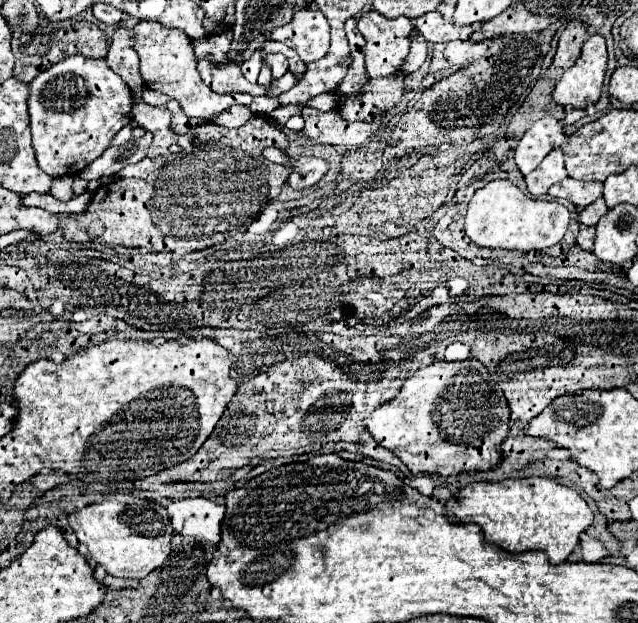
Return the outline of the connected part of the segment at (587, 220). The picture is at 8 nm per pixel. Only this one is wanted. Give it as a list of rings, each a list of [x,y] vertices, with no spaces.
[[[599,198],[599,200],[595,200],[591,206],[587,206],[587,208],[581,210],[581,214],[579,214],[579,222],[581,222],[583,226],[595,226],[595,224],[599,222],[599,218],[601,218],[607,210],[609,210],[609,208],[607,208],[605,200]]]

